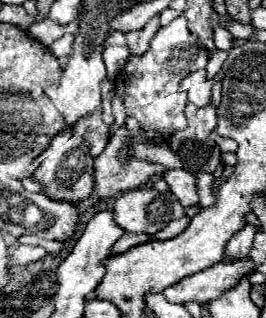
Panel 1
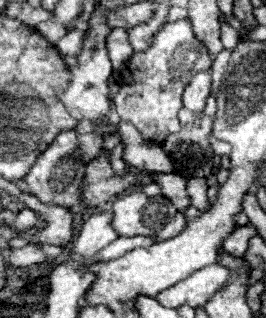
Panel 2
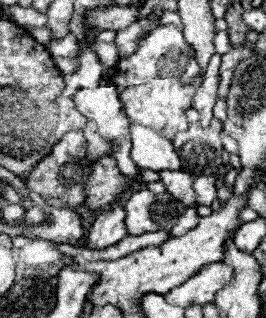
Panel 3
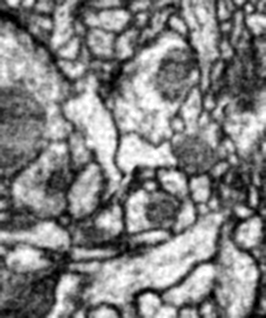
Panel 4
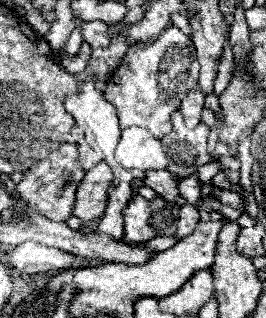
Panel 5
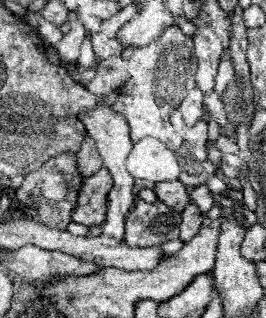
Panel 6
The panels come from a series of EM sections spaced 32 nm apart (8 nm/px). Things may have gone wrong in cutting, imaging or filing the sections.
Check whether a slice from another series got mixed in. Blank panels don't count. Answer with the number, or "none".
none

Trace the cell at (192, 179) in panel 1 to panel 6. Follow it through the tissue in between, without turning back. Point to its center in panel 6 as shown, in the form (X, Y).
(174, 194)

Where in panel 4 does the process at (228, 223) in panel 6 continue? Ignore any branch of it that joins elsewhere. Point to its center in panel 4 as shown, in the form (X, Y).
(237, 288)

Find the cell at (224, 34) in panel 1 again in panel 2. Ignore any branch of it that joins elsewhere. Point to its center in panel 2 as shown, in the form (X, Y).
(231, 39)

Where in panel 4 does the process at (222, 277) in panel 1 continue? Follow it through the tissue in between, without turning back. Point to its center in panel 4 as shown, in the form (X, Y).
(199, 284)

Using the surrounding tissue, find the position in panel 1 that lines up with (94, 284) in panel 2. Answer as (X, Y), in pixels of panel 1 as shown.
(100, 281)

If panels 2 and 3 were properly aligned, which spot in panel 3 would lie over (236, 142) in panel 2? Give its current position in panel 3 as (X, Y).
(245, 140)

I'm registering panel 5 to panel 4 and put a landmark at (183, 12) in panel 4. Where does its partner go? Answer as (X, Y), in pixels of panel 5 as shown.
(183, 5)

